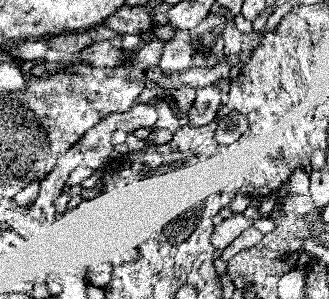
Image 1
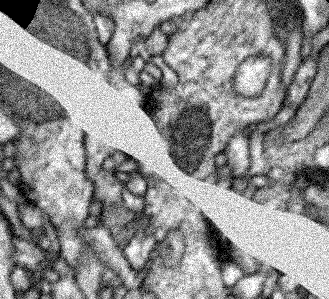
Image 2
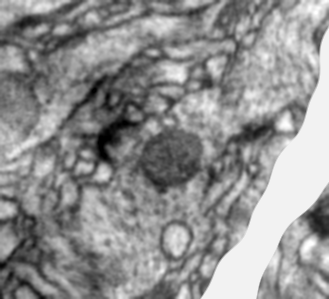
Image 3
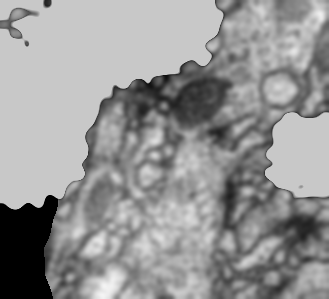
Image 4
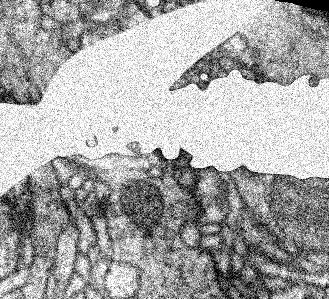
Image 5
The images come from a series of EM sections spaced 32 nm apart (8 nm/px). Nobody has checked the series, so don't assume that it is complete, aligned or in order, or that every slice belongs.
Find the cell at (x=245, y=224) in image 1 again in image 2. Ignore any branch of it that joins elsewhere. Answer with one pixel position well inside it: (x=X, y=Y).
(x=237, y=149)

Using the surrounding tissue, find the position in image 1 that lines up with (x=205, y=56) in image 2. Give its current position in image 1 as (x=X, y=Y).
(x=142, y=298)

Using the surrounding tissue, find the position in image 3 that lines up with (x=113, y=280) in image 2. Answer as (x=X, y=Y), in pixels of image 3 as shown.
(x=220, y=34)

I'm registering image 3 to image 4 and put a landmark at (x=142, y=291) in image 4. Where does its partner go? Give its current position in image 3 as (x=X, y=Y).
(x=301, y=22)

